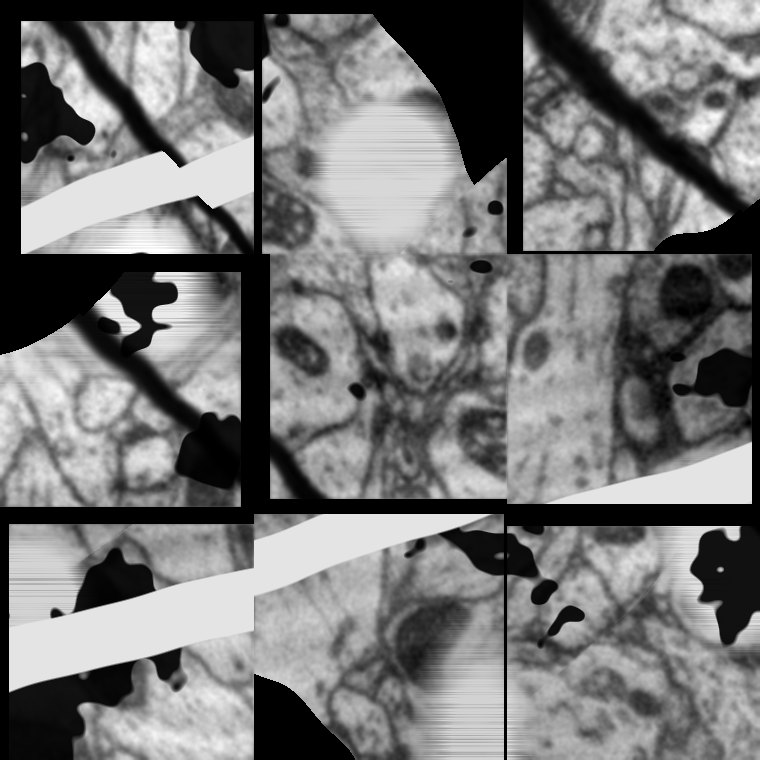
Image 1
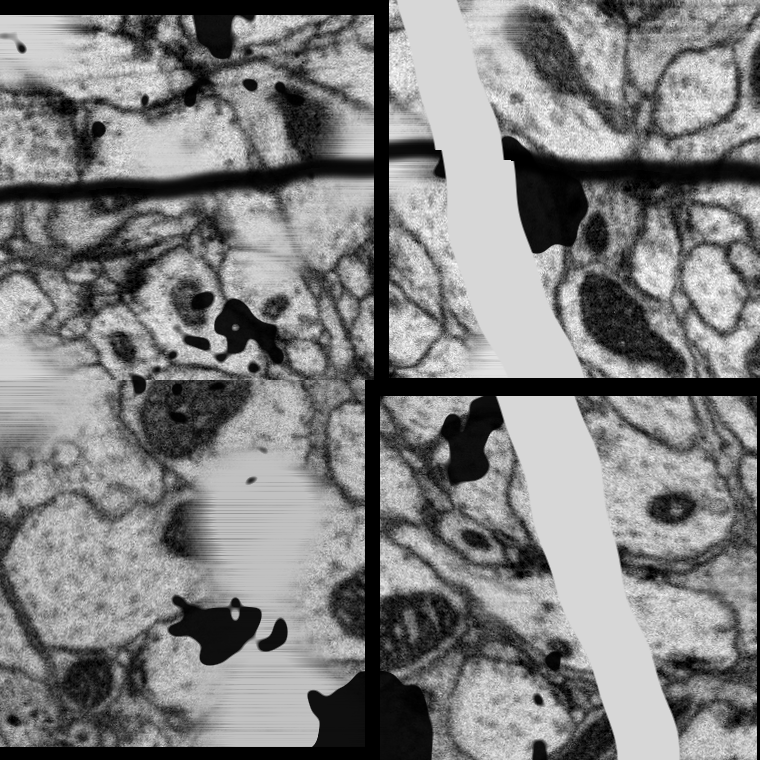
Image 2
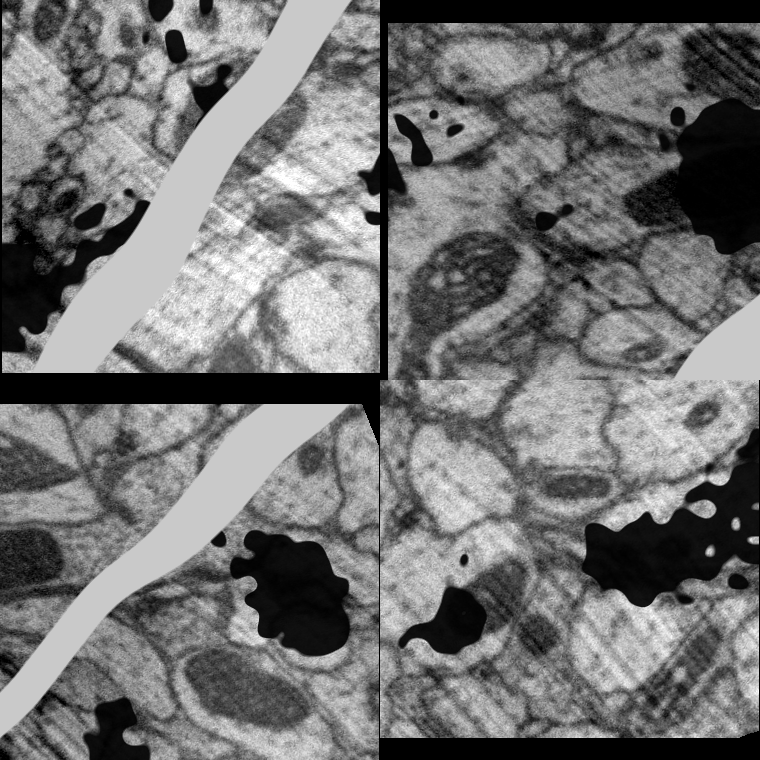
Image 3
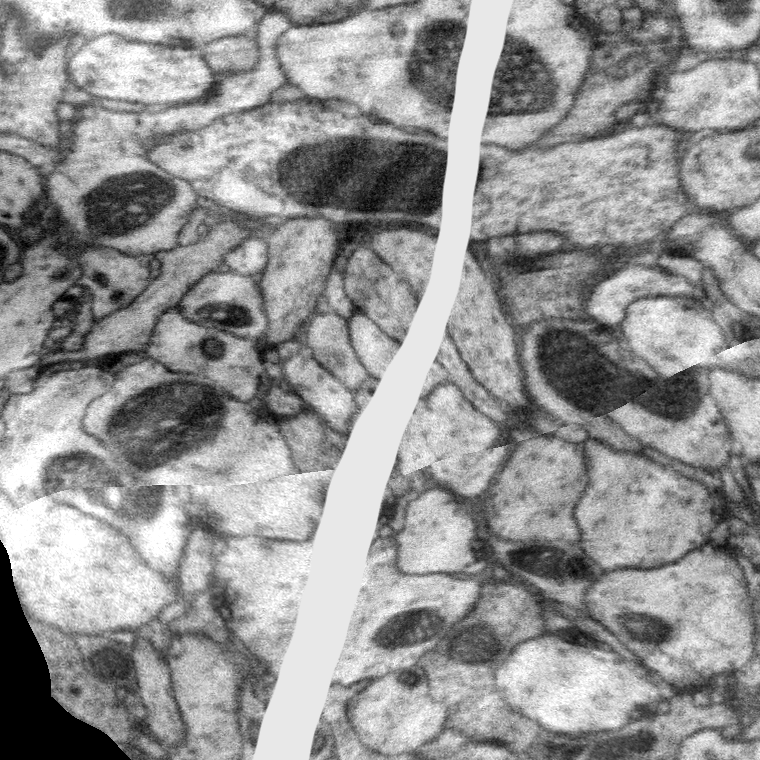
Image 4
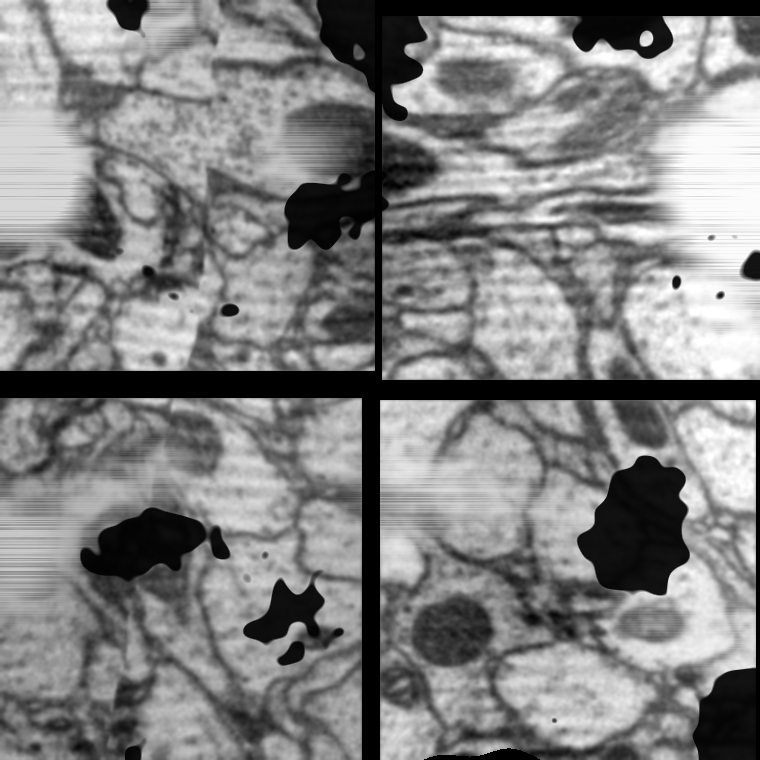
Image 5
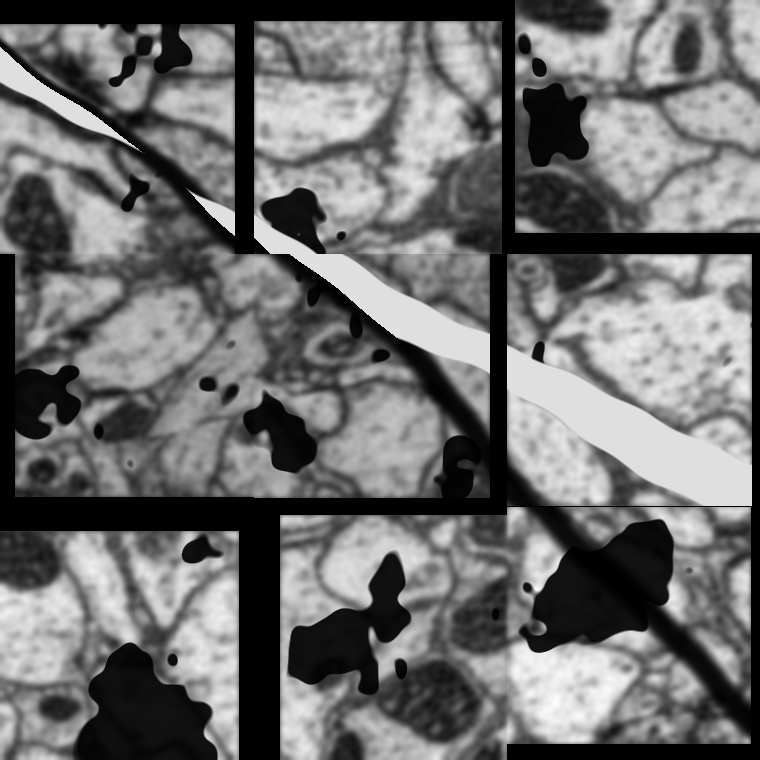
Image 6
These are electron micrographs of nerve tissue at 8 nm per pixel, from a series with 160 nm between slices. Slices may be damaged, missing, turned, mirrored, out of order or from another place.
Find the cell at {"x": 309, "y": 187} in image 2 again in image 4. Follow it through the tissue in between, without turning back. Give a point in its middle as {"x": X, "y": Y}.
{"x": 300, "y": 256}

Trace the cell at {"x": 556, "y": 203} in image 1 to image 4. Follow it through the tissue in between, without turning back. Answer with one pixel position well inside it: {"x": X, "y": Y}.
{"x": 2, "y": 185}

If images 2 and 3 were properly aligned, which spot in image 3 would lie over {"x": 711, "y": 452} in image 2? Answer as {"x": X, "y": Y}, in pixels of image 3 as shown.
{"x": 323, "y": 749}

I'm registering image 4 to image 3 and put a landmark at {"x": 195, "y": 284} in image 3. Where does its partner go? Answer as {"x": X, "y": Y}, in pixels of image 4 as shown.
{"x": 92, "y": 549}

